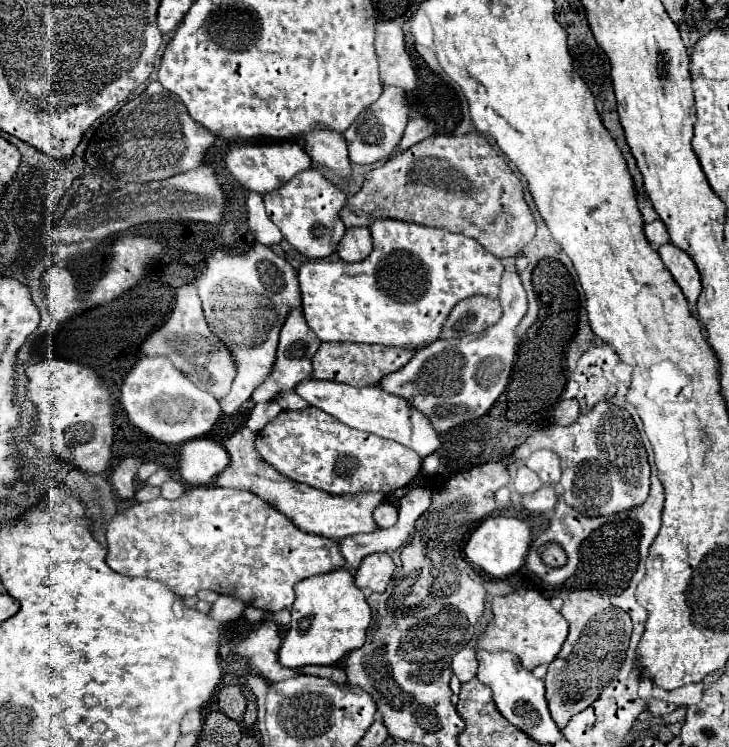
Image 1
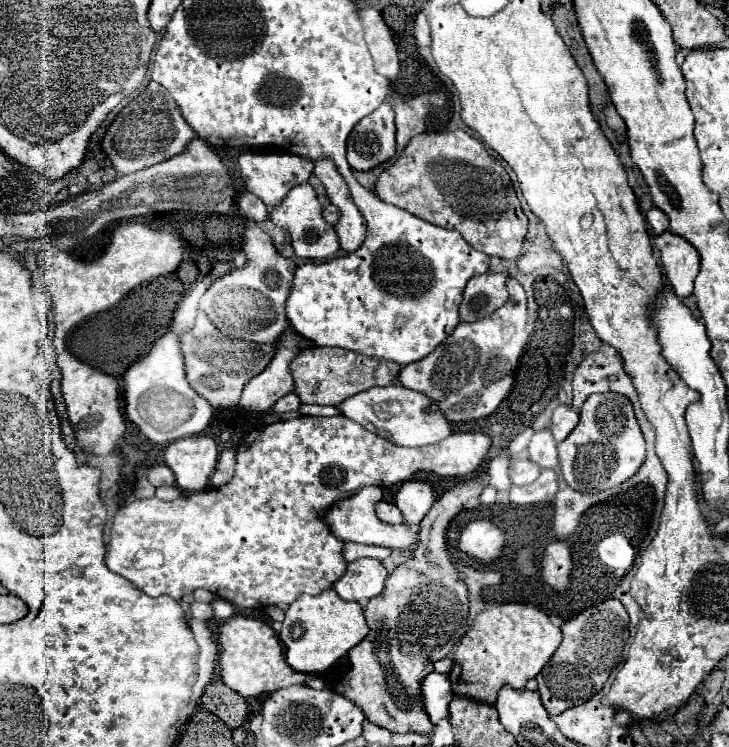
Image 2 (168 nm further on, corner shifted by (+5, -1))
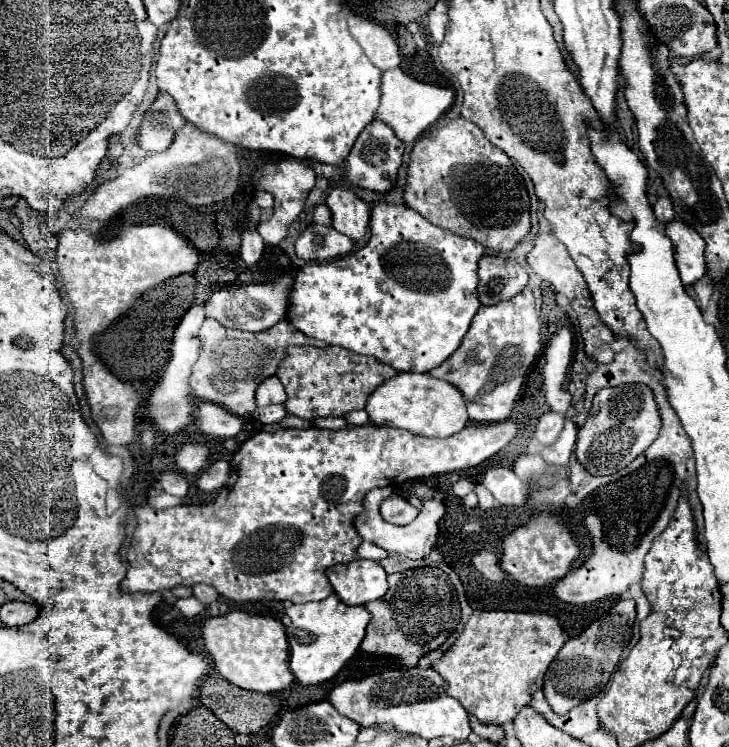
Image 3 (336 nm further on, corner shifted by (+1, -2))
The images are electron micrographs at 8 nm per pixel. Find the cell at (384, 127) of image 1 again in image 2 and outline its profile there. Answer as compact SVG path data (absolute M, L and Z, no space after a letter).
M388 96L376 112L368 114L348 136L346 158L352 170L370 170L396 154L394 108Z

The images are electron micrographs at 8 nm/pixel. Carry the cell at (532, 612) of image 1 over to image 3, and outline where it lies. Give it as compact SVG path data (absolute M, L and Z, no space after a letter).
M474 611L464 631L450 645L450 649L444 651L442 659L432 663L432 669L444 679L446 693L458 699L470 715L476 715L476 719L486 725L502 725L512 721L522 707L530 705L532 693L542 689L546 669L558 655L558 649L564 645L564 641L564 631L552 615L524 611Z

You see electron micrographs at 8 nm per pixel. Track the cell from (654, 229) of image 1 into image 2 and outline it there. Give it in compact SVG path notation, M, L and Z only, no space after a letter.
M650 208L650 210L646 212L646 220L648 220L648 224L650 224L650 228L654 230L656 236L668 230L668 218L666 218L666 214L664 214L662 210L658 210L658 208Z

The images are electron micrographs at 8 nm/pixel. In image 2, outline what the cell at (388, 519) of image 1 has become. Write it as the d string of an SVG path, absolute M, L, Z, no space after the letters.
M378 502L376 504L376 516L386 524L400 524L402 522L400 510L392 502Z

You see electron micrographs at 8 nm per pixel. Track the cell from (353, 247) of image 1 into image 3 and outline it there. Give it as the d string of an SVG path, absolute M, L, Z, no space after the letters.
M334 187L326 199L332 213L332 227L348 235L352 241L360 241L370 223L370 207L352 191Z

